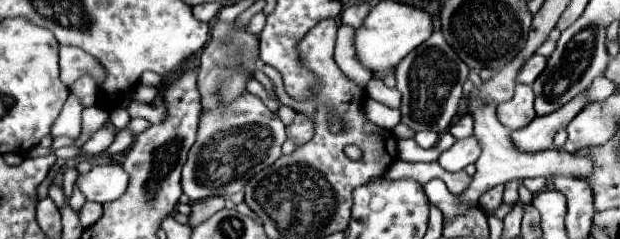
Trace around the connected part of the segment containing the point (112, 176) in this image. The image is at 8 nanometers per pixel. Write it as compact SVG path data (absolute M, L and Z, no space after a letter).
M93 165L89 173L81 173L75 187L87 197L87 201L109 203L121 197L127 189L129 175L121 165Z

